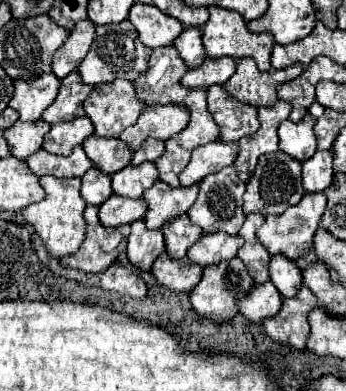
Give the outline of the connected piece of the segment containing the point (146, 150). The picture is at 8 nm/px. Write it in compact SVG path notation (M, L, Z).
M146 138L146 142L142 142L140 150L138 150L138 152L134 152L132 166L146 162L146 158L152 158L152 160L156 162L162 154L164 154L164 142L162 142L162 140L158 140L158 138Z

